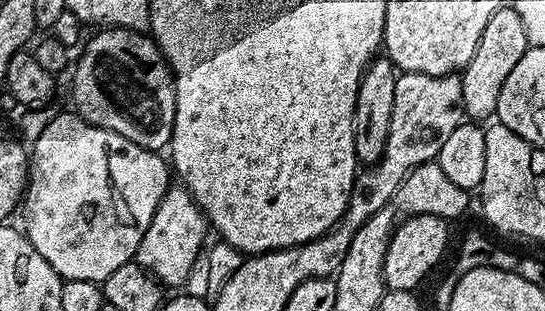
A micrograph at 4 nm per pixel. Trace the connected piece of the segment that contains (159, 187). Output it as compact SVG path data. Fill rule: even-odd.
M71 114L71 116L55 115L50 124L40 134L38 141L32 144L32 159L30 161L30 183L27 187L24 197L24 209L26 208L26 228L25 235L30 237L32 246L40 255L56 270L63 281L68 280L92 280L101 282L112 274L112 270L117 270L120 266L131 263L138 255L138 247L152 222L152 214L156 214L156 206L162 200L163 194L167 188L171 187L172 177L171 169L167 161L161 160L158 152L150 152L139 144L133 144L128 138L120 134L110 132L107 128L97 128L95 124L88 124L81 116Z

